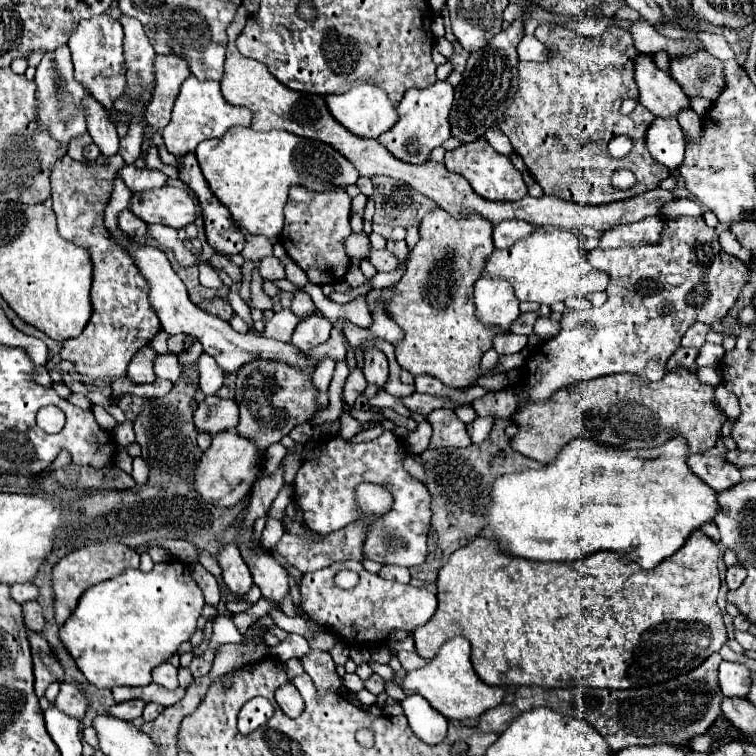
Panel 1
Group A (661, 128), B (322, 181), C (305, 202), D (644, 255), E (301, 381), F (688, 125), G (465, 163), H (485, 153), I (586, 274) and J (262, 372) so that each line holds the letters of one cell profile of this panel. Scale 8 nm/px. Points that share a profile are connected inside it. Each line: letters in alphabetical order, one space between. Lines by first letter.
A
B
C
D
E J
F
G H
I

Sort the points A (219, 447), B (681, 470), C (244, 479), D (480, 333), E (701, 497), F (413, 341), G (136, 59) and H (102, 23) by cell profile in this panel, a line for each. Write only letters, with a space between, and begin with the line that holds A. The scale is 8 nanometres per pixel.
A C
B E
D F
G
H

